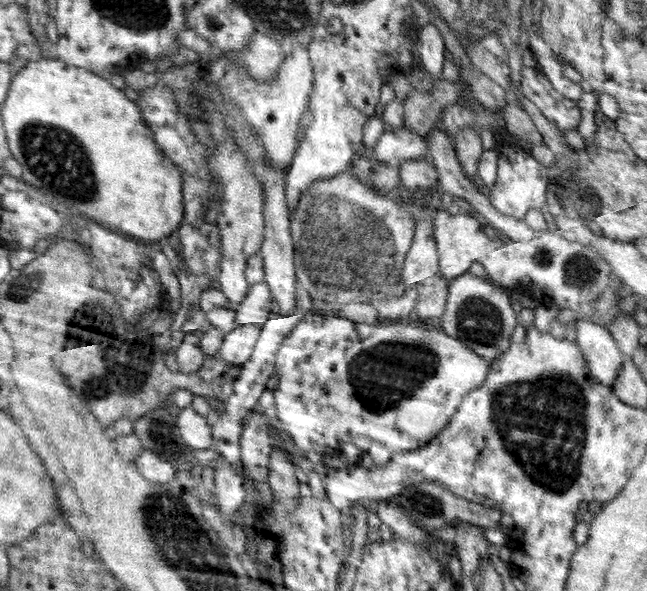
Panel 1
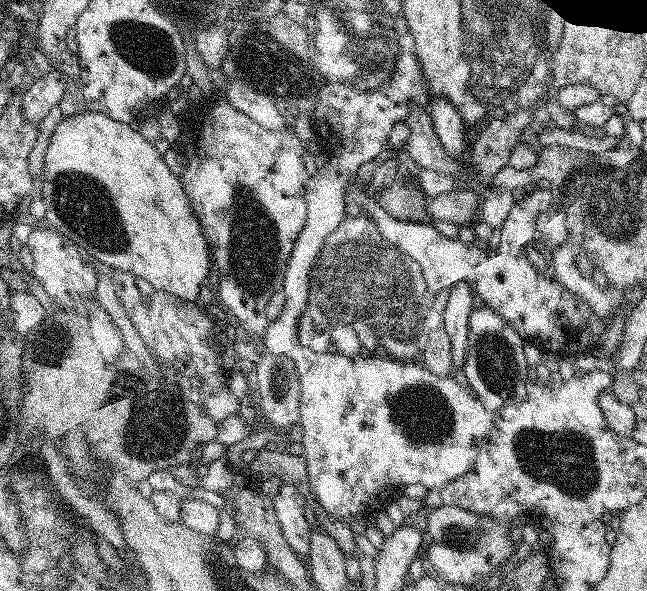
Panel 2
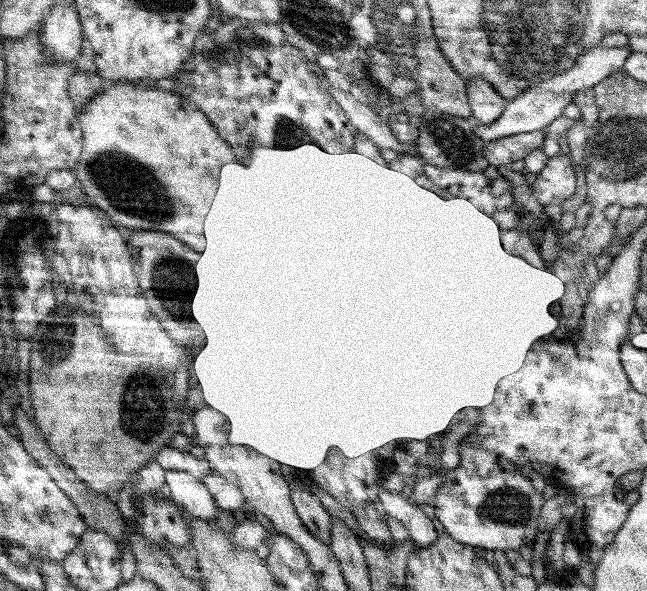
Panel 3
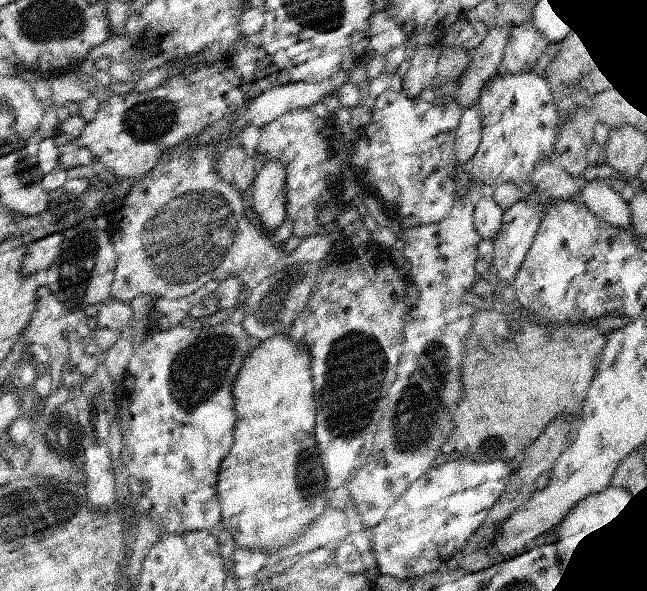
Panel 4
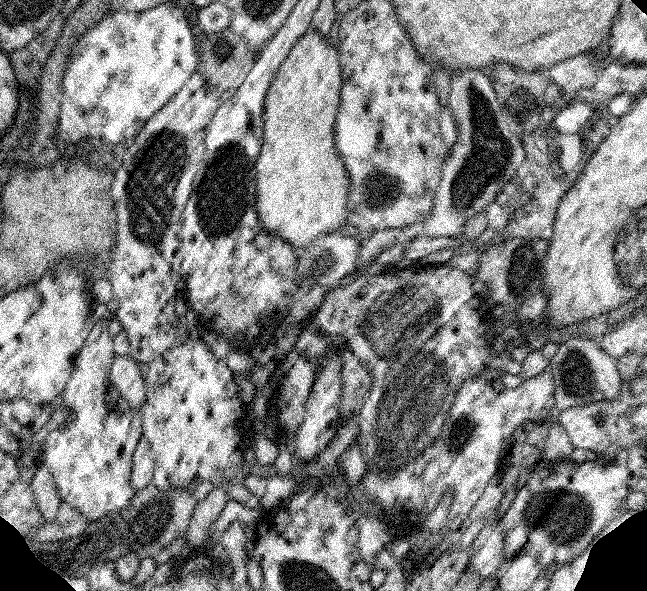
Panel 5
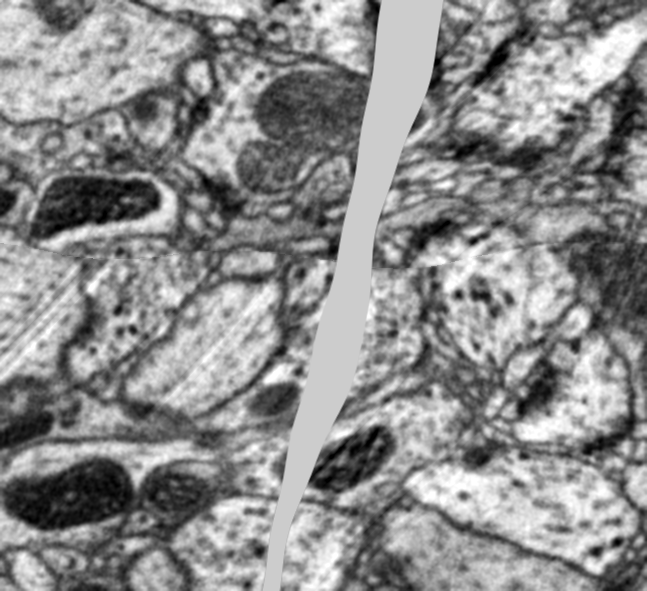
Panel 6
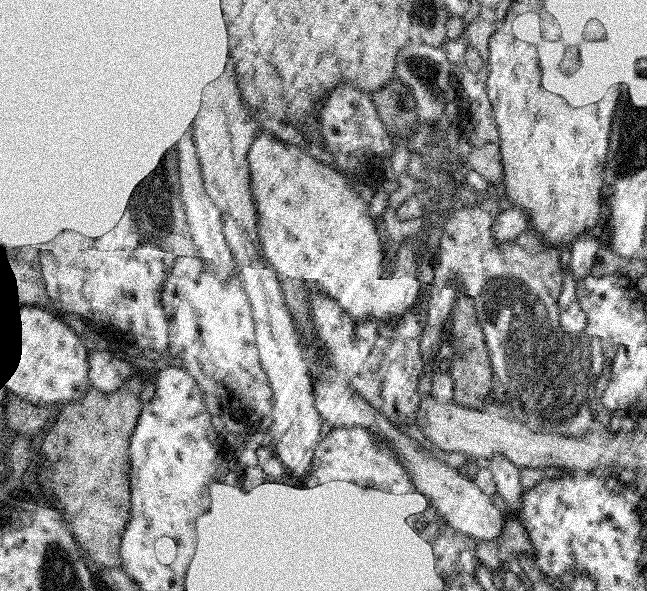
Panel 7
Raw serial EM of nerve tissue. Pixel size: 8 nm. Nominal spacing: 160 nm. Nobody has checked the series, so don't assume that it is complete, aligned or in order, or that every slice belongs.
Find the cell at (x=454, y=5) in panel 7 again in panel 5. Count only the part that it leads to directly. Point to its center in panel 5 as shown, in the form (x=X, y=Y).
(x=574, y=76)

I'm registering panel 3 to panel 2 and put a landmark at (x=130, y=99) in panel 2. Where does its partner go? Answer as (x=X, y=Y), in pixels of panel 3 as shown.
(x=151, y=52)

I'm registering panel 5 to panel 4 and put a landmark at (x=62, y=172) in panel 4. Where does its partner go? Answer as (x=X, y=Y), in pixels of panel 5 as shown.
(x=537, y=371)

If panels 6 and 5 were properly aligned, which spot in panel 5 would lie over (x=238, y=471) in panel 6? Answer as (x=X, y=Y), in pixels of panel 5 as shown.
(x=198, y=118)

